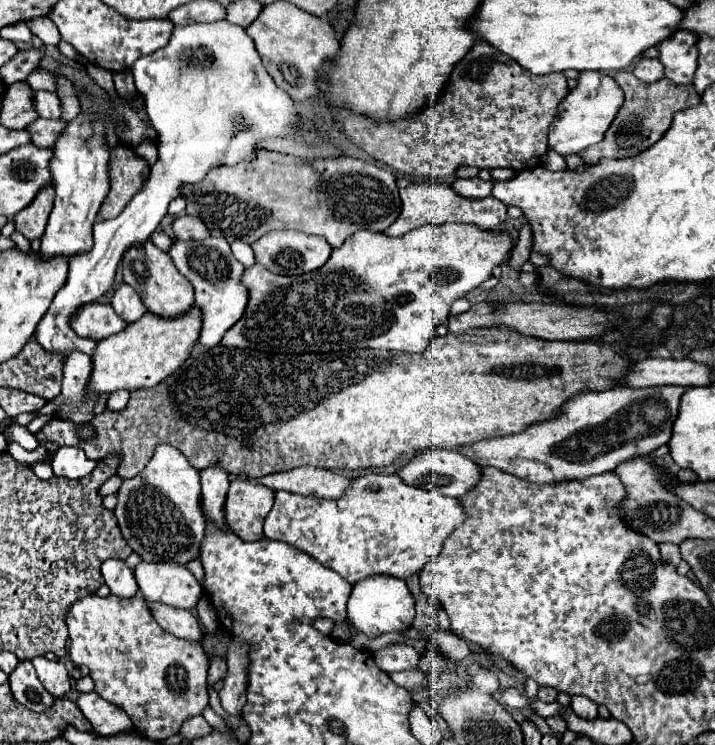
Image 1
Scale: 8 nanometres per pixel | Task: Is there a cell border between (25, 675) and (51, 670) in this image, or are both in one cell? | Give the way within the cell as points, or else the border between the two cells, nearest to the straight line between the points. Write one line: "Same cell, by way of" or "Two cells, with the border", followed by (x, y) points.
Two cells, with the border (31, 660), (41, 683), (56, 698)

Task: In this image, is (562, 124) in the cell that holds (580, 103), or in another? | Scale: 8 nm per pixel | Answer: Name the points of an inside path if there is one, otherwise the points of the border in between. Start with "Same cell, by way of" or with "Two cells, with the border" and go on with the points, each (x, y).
Same cell, by way of (574, 116)

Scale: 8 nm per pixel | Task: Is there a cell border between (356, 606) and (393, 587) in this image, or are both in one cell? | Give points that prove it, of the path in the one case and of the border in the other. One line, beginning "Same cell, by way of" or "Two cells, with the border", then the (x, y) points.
Same cell, by way of (376, 597)

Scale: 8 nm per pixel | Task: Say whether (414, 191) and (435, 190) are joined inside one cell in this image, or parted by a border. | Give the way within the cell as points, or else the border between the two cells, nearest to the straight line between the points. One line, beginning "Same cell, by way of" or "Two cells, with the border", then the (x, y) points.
Same cell, by way of (425, 194)

